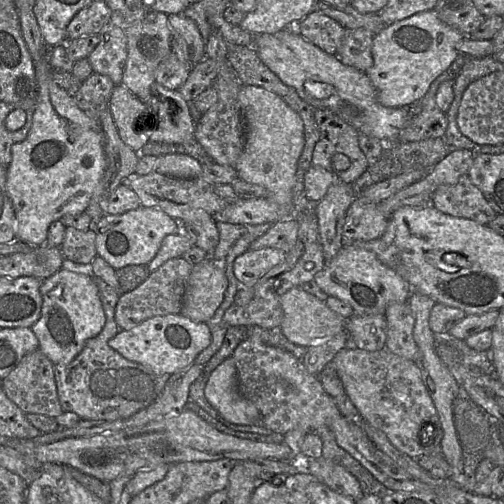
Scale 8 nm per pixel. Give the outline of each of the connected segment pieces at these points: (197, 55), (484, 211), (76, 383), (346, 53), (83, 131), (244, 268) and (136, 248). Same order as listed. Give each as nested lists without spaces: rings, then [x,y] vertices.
[[[183,14],[168,16],[172,30],[172,52],[178,59],[193,66],[205,59],[205,44],[195,21]]]
[[[466,174],[455,184],[439,186],[432,196],[431,204],[443,213],[471,219],[484,225],[497,216],[481,190]]]
[[[92,275],[105,313],[101,332],[88,339],[81,352],[68,364],[54,364],[57,396],[63,412],[76,413],[80,419],[115,421],[125,419],[148,407],[162,392],[170,374],[157,374],[150,368],[130,361],[109,347],[108,341],[119,332],[115,307],[120,292]]]
[[[364,28],[345,29],[336,56],[346,66],[366,72],[373,65],[372,44],[375,35]]]
[[[16,7],[21,31],[32,55],[38,74],[39,101],[34,109],[32,127],[22,142],[12,146],[12,161],[7,168],[6,186],[16,215],[16,237],[32,246],[47,242],[52,222],[67,214],[85,212],[106,169],[104,134],[100,122],[79,108],[74,97],[50,81],[53,68],[46,52],[46,43],[35,18],[33,7]]]
[[[275,248],[249,249],[234,261],[234,274],[241,287],[253,287],[271,268],[280,264],[286,252]]]
[[[140,206],[122,214],[106,214],[98,224],[96,231],[96,251],[114,269],[128,265],[147,265],[158,253],[163,240],[171,234],[182,231],[178,220],[161,209]]]

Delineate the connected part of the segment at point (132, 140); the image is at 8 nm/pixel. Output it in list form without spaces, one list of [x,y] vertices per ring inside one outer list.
[[[116,85],[110,99],[110,111],[123,142],[134,151],[142,151],[150,139],[150,130],[139,118],[148,106],[124,85]]]

